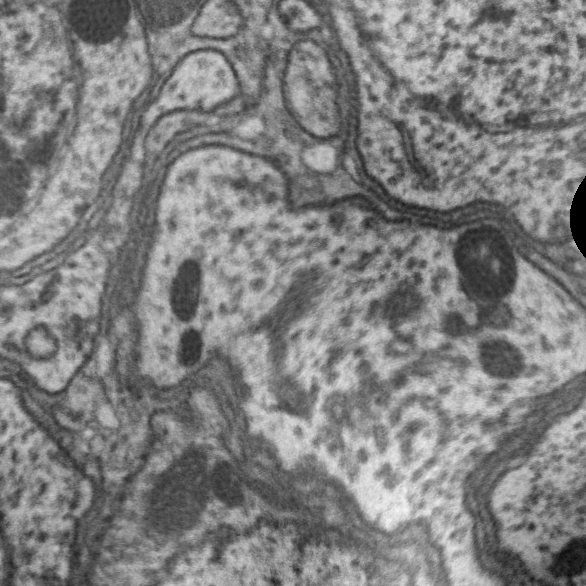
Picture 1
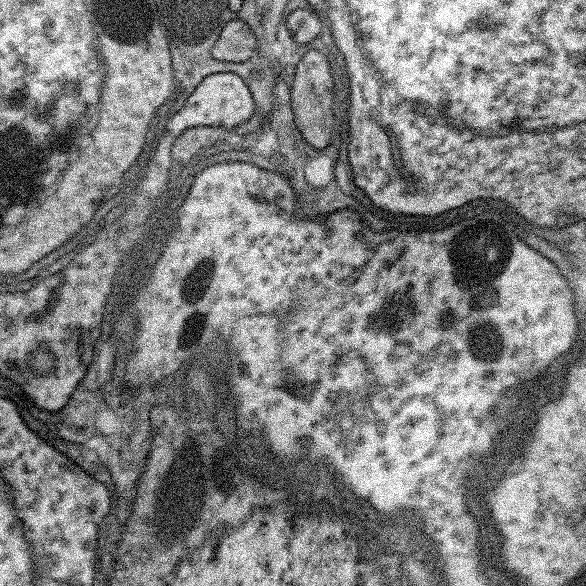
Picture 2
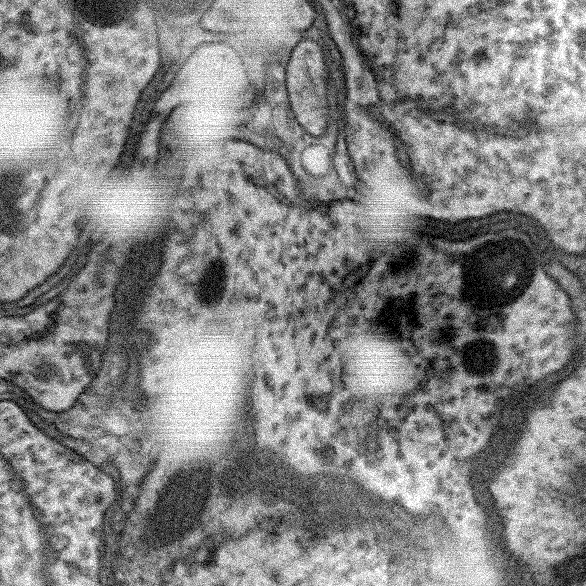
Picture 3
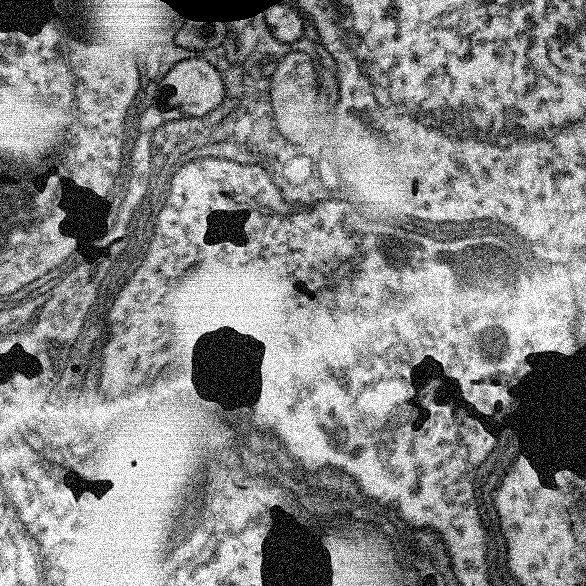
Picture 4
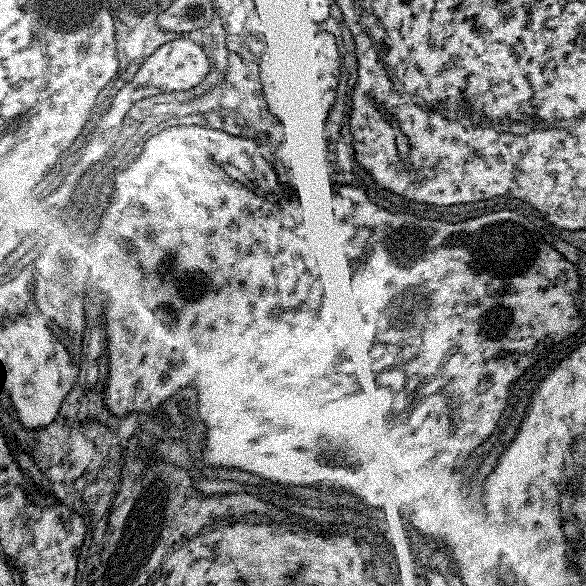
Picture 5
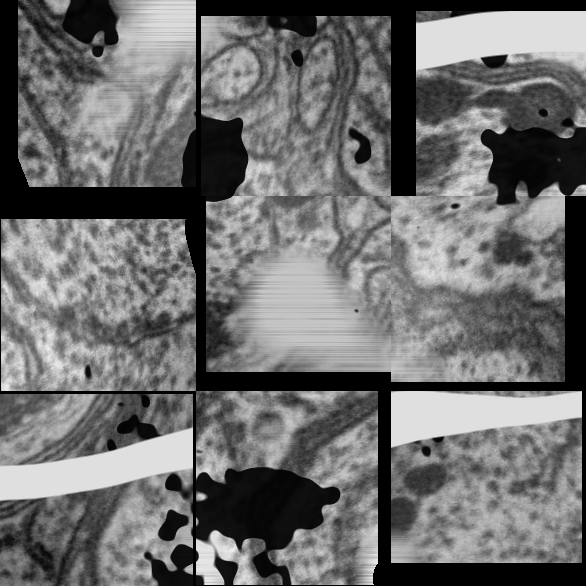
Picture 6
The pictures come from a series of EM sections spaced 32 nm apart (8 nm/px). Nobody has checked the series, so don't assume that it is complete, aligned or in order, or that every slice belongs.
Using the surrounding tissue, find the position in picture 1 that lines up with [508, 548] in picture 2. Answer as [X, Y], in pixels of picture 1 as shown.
[500, 532]

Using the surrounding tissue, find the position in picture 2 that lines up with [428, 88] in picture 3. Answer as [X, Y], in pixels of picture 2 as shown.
[426, 94]

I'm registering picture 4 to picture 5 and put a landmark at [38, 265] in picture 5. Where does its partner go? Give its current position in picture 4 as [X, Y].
[54, 291]

